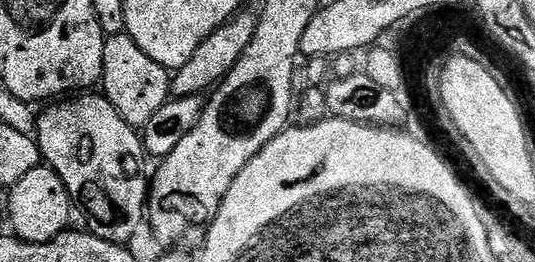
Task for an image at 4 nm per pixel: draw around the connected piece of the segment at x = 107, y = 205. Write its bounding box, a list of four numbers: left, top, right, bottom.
[36,94,150,245]

